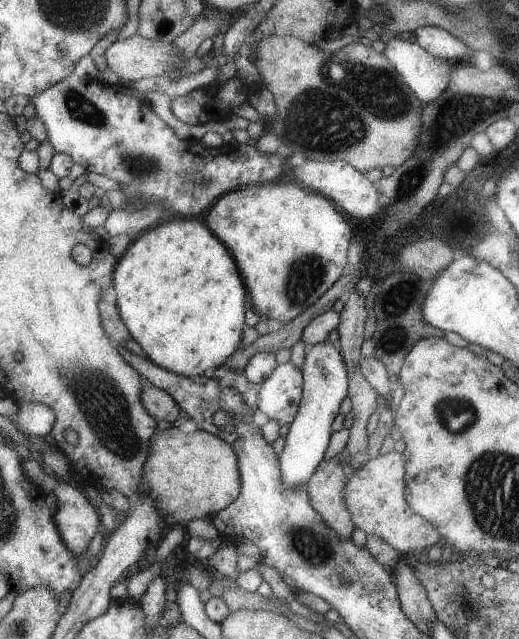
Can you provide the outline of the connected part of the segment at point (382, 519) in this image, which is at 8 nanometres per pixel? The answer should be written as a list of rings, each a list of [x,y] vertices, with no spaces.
[[[394,450],[382,457],[371,458],[363,467],[349,471],[343,489],[345,507],[351,515],[354,528],[363,529],[367,535],[381,537],[401,556],[434,546],[441,539],[439,530],[408,505],[405,469],[407,460],[399,451]]]

